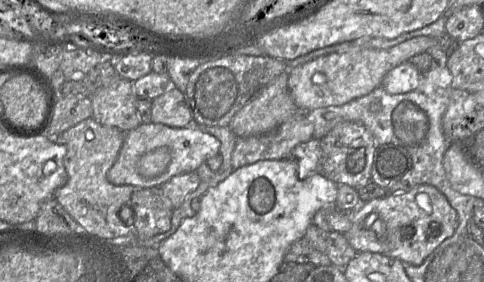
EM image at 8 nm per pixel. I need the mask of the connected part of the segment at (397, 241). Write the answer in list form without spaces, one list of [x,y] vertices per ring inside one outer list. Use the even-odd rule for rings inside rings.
[[[429,184],[416,185],[407,193],[362,202],[349,213],[352,227],[344,235],[357,253],[380,253],[415,266],[421,265],[443,241],[454,234],[458,226],[456,210],[436,187]],[[373,213],[386,225],[387,238],[384,241],[372,229],[364,226],[366,218]]]

